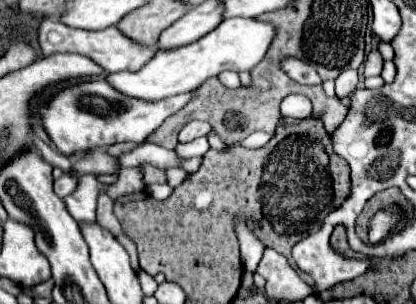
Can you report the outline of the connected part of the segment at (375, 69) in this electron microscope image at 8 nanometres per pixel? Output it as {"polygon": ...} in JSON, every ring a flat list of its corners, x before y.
{"polygon":[[373,49,367,59,365,59,365,69,363,69,363,75,365,77,373,77,373,75,379,75,383,69,383,57,377,49]]}

